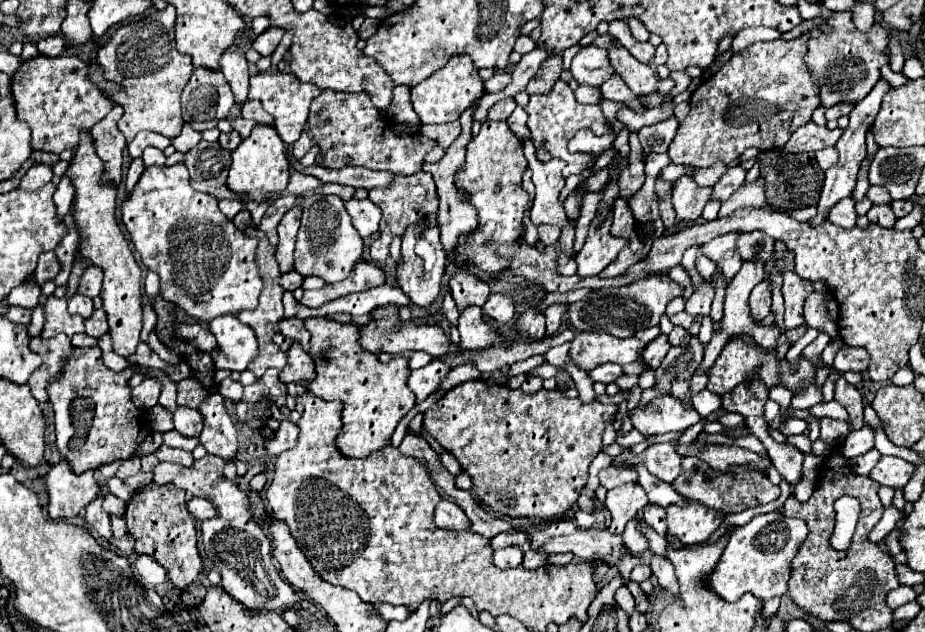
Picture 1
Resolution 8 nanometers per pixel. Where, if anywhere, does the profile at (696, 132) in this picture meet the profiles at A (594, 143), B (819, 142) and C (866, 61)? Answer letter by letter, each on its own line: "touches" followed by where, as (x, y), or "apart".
A: apart
B: touches (793, 132)
C: touches (810, 70)

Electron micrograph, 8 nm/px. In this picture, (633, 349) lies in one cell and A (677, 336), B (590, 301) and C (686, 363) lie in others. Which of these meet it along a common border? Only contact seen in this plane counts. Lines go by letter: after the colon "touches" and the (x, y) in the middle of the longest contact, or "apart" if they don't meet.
A: apart
B: touches (607, 333)
C: apart

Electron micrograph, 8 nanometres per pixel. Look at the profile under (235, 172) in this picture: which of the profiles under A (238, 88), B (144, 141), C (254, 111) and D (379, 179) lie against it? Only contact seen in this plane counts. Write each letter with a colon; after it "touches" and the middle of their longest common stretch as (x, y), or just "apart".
A: apart
B: apart
C: touches (265, 124)
D: touches (287, 157)

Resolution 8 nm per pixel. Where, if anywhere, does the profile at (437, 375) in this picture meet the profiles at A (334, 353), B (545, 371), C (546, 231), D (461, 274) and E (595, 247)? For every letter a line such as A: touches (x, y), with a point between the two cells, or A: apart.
A: touches (409, 387)
B: apart
C: apart
D: apart
E: apart

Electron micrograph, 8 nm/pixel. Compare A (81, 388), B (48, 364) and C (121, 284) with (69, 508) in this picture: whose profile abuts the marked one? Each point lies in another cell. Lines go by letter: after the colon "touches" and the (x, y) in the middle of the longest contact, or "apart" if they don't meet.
A: touches (71, 467)
B: apart
C: apart

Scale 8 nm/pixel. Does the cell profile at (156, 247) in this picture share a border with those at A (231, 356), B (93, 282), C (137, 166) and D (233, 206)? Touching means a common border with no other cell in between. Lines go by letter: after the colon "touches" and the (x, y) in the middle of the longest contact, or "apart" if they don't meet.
A: touches (223, 314)
B: apart
C: touches (137, 181)
D: touches (223, 212)

